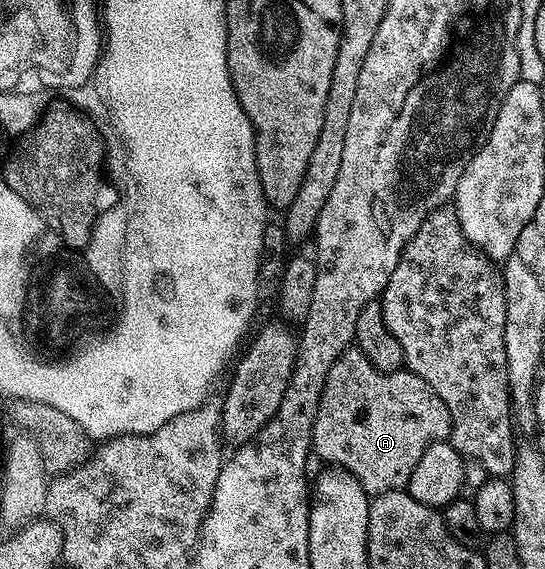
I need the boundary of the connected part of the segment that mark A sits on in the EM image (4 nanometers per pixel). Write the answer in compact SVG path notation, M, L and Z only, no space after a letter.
M347 347L336 363L332 363L332 371L328 371L310 444L315 458L327 461L327 466L346 470L358 480L366 494L377 495L397 489L405 490L412 479L412 471L416 471L416 463L420 463L420 455L424 455L432 443L445 441L449 435L448 407L444 407L424 379L405 368L397 369L394 373L380 371L368 359L368 355L356 347Z

